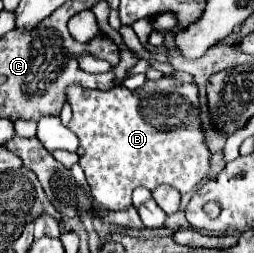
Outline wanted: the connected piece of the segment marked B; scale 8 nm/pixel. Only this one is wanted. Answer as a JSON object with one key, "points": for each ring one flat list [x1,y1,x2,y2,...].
{"points":[[81,86,67,88,67,100,73,106,73,118,67,128,79,138,85,154,79,158,91,186,93,198,107,210,123,210,131,202,131,192,137,186,153,190,159,184,169,184,181,194,191,192,209,174,209,150,203,144,203,130,199,126,199,98,197,88,191,86,191,102,175,92,131,92,125,86,109,90,83,90]]}

